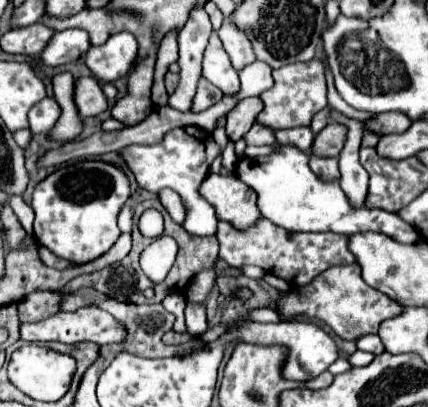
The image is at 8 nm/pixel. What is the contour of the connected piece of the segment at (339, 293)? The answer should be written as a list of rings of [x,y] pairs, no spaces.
[[[357,263],[343,265],[343,267],[331,267],[323,271],[313,283],[301,287],[299,295],[287,293],[279,301],[279,315],[283,321],[293,319],[295,315],[317,317],[323,323],[327,323],[339,337],[351,339],[351,341],[363,335],[377,333],[383,321],[397,317],[399,313],[403,313],[403,307],[399,307],[399,303],[391,301],[387,295],[379,293],[377,289],[371,289],[361,279],[361,269]]]

